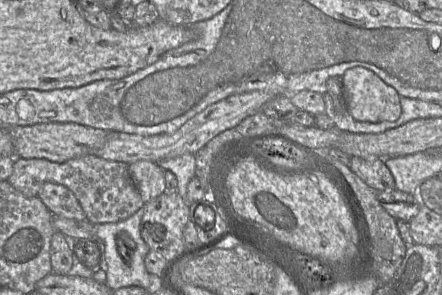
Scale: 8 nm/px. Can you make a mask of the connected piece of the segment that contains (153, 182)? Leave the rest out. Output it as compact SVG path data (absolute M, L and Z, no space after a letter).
M139 160L129 164L128 169L144 203L157 198L165 192L165 170L157 163Z

